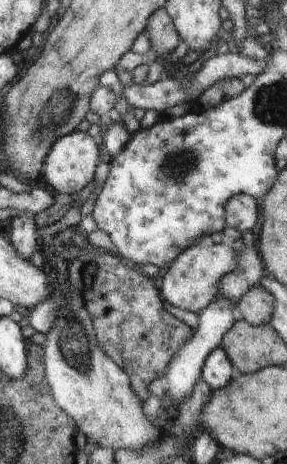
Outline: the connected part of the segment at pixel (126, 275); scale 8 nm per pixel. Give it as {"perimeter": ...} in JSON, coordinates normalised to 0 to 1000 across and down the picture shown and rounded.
{"perimeter":[[[324,539],[317,558],[293,567],[282,584],[289,612],[282,636],[321,688],[341,737],[404,789],[446,808],[453,836],[498,873],[526,851],[516,843],[523,825],[551,815],[571,815],[575,795],[596,772],[652,733],[666,731],[672,713],[634,694],[634,688],[613,688],[592,670],[571,666],[568,638],[519,597],[415,550],[366,539]]]}

